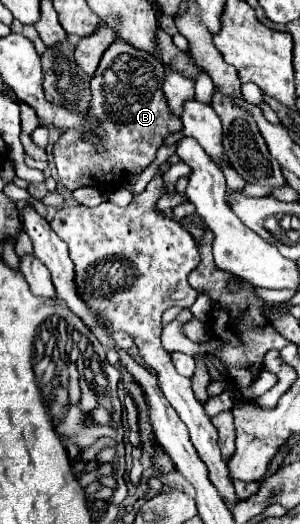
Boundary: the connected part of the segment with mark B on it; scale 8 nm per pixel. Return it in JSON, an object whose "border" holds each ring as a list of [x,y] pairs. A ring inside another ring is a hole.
{"border":[[[116,40],[104,52],[98,70],[92,76],[90,116],[102,120],[102,126],[92,130],[92,134],[108,140],[108,156],[100,156],[86,140],[82,140],[80,132],[62,134],[54,144],[54,162],[60,182],[68,190],[94,186],[108,192],[152,164],[164,136],[182,128],[180,118],[176,118],[176,114],[168,108],[168,100],[162,92],[164,76],[166,70],[158,56],[132,48],[132,44],[126,44],[124,40]]]}

